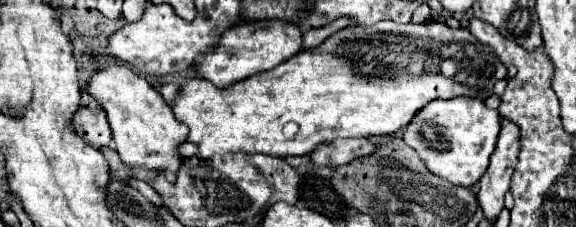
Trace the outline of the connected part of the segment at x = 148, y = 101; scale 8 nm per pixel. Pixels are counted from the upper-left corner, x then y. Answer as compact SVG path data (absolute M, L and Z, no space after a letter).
M112 64L108 68L96 70L90 76L86 90L104 108L122 162L130 168L142 166L146 170L164 170L168 174L168 180L174 182L180 164L178 144L186 140L188 126L174 118L172 108L164 102L160 92L126 64Z

